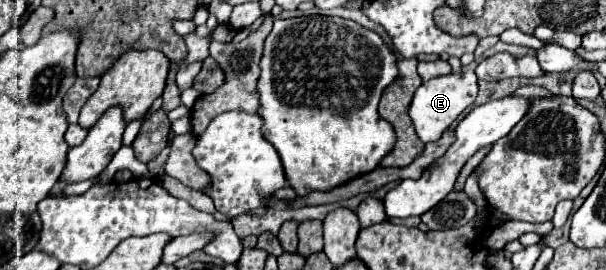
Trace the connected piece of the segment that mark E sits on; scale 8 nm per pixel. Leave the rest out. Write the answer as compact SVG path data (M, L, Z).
M461 69L459 73L449 73L443 77L435 77L425 81L413 97L413 103L409 107L411 121L415 125L415 131L423 143L439 141L443 131L475 101L477 97L477 75L473 69Z

